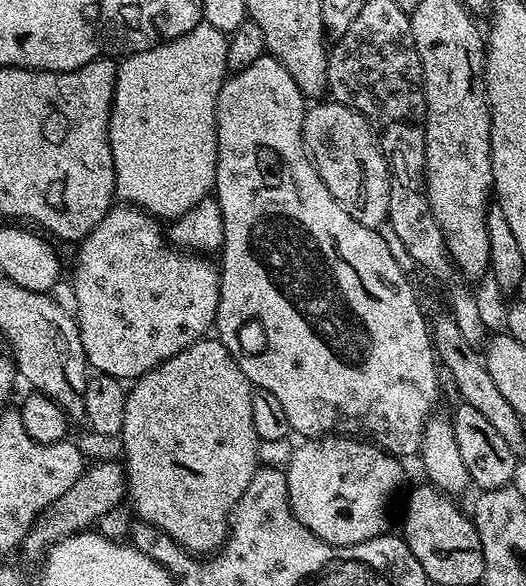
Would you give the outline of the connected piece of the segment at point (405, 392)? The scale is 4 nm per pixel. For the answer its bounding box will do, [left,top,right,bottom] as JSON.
[215,55,440,458]

